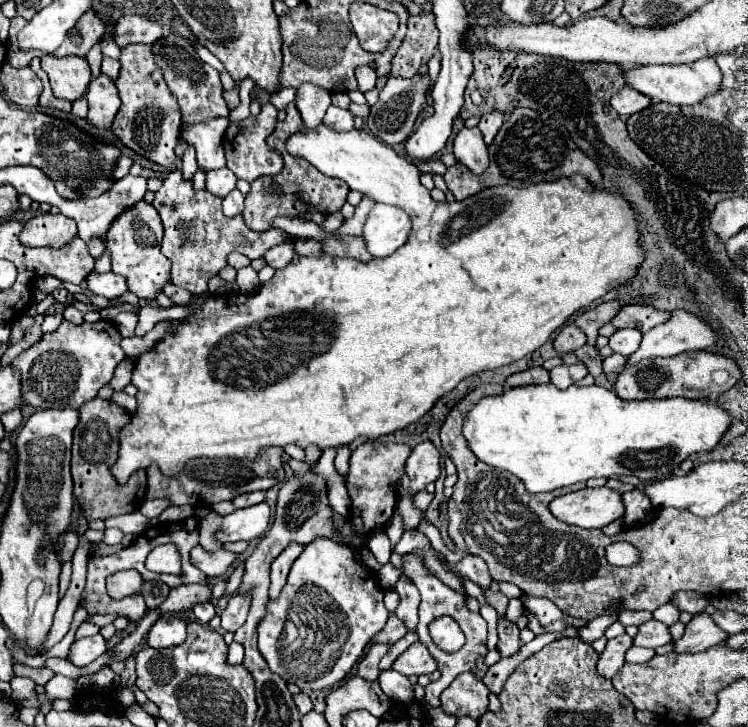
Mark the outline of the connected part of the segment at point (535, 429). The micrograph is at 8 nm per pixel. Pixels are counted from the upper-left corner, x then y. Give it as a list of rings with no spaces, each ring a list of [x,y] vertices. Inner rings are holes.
[[[526,385],[504,389],[498,397],[484,397],[466,415],[464,437],[474,455],[494,467],[514,473],[528,493],[546,493],[592,477],[620,477],[634,475],[640,481],[654,481],[668,477],[674,467],[686,461],[690,455],[712,451],[722,435],[728,431],[732,415],[710,399],[646,399],[646,401],[622,401],[614,391],[590,385],[558,389],[548,385]]]

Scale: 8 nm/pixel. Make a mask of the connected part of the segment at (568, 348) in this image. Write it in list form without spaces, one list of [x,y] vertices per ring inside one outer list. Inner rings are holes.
[[[576,325],[562,327],[560,335],[554,339],[554,349],[558,351],[558,355],[572,353],[572,351],[580,349],[582,345],[586,345],[586,335]]]

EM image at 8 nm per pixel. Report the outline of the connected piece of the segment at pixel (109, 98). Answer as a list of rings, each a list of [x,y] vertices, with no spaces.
[[[98,75],[96,79],[92,79],[88,85],[86,101],[90,107],[86,117],[88,123],[92,123],[98,129],[110,129],[112,119],[120,109],[120,97],[114,81],[106,75]]]

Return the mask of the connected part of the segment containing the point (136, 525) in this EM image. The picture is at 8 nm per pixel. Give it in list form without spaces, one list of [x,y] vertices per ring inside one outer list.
[[[134,511],[134,513],[128,513],[128,515],[120,515],[120,517],[108,517],[104,521],[106,527],[118,527],[124,533],[132,533],[132,535],[140,535],[146,529],[148,523],[150,523],[150,519],[144,517],[140,511]]]

